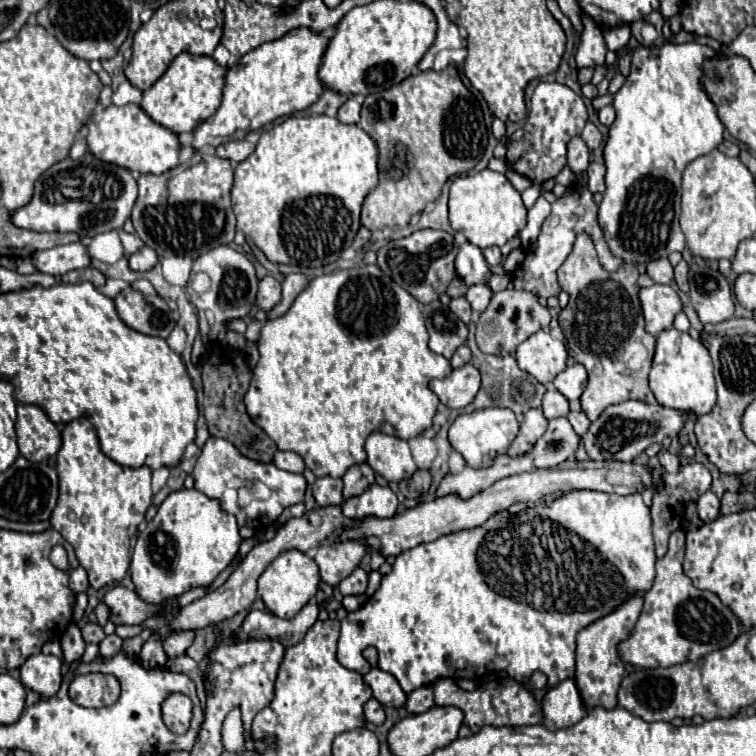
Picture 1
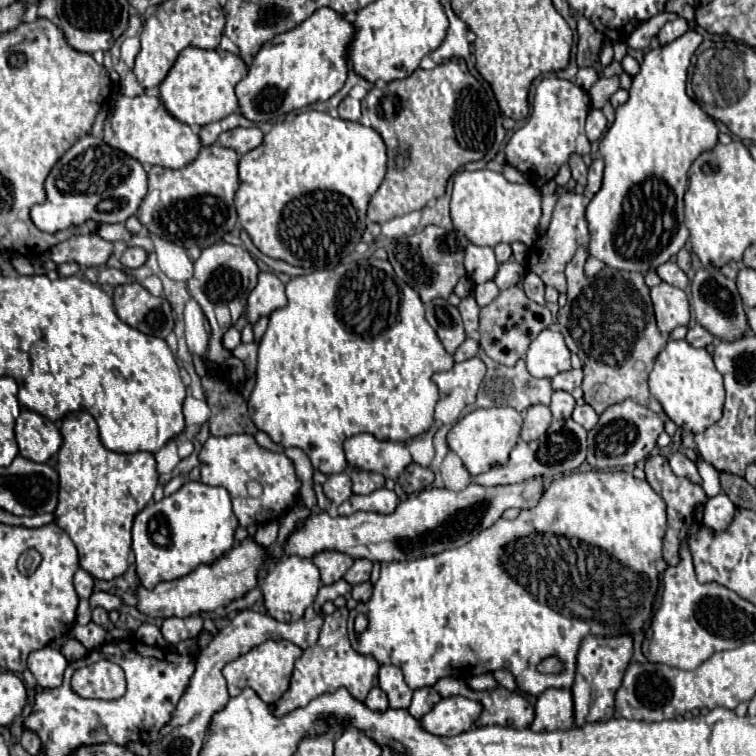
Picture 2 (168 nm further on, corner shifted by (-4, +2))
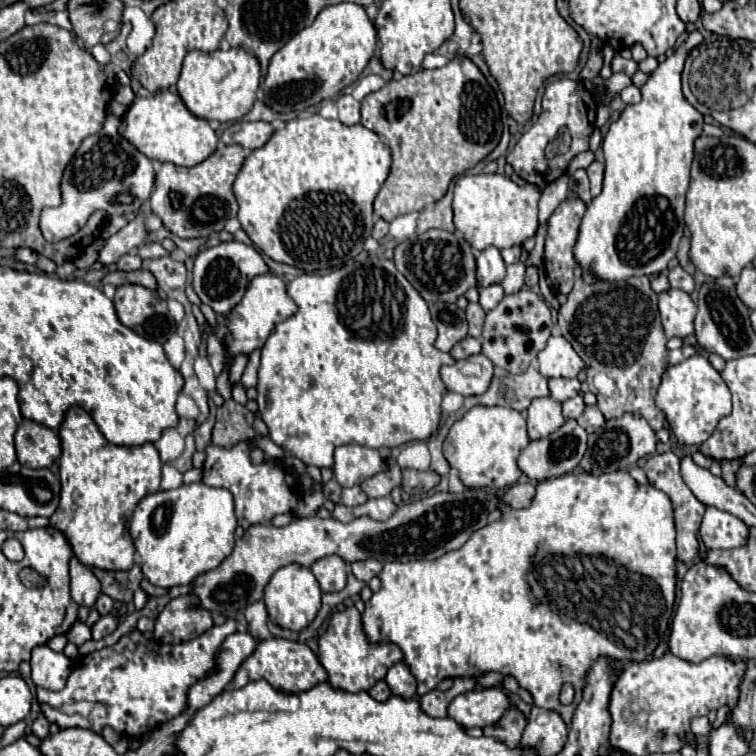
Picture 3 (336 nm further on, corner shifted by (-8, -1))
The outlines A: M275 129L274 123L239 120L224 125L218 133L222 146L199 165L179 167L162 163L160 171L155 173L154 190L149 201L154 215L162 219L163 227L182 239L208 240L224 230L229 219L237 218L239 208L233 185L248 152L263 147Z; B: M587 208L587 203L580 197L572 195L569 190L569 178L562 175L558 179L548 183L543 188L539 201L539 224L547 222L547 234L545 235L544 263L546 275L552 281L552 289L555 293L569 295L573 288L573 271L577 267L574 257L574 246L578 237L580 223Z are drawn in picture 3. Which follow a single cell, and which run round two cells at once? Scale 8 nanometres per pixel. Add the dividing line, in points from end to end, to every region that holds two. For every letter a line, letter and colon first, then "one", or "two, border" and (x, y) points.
A: two, border (222, 145), (239, 144), (248, 151)
B: two, border (571, 194), (551, 212), (547, 221)

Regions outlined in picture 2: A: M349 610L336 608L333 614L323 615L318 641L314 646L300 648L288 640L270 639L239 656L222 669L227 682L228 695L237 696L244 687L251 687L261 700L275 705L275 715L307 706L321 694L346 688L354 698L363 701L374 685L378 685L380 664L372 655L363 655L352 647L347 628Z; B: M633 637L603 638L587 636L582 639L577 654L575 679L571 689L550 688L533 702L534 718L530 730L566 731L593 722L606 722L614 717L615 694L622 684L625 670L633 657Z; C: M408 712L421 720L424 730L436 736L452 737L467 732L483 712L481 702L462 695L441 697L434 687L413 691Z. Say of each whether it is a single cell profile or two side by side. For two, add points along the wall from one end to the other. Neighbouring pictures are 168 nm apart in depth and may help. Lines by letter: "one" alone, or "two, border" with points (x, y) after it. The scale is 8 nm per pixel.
A: two, border (303, 649), (295, 660), (289, 685), (275, 705)
B: two, border (571, 689), (573, 708), (573, 726)
C: two, border (441, 697), (431, 708), (421, 719)

